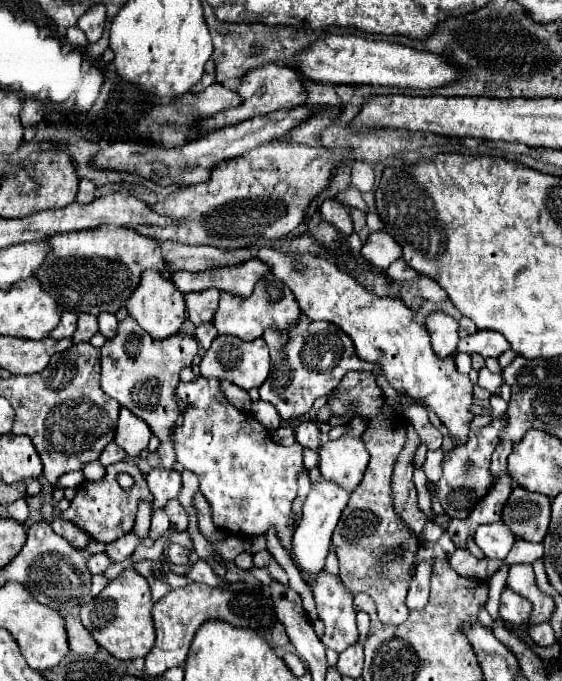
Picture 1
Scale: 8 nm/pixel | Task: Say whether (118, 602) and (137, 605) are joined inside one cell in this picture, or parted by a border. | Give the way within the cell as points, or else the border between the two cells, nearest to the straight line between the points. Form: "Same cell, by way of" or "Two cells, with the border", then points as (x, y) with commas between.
Same cell, by way of (128, 606)

